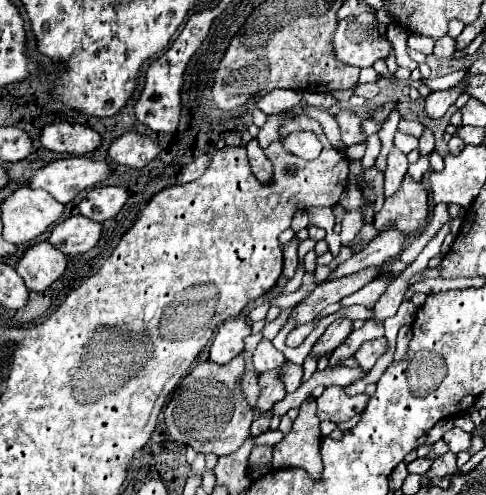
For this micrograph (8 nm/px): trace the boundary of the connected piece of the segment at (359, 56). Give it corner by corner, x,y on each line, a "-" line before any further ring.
372,13
338,21
332,45
338,61
356,67
370,67
376,59
388,57
390,51
388,39
378,35
376,17

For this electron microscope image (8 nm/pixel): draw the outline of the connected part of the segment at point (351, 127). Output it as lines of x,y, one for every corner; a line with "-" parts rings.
338,111
338,115
334,115
338,125
340,125
340,135
344,145
354,145
354,143
362,143
366,141
364,135
360,135
360,117
354,111

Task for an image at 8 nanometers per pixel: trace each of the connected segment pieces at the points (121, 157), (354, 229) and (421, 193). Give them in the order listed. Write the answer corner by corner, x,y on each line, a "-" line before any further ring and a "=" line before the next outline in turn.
124,133
122,137
112,141
108,149
108,157
116,165
128,165
128,167
142,169
148,161
152,161
158,155
158,151
160,147
148,135
=
348,211
344,215
344,221
342,221
342,231
340,231
340,239
342,239
342,245
348,245
360,231
360,227
364,225
364,217
360,211
=
410,173
404,175
400,189
384,199
382,209
374,217
374,227
384,231
386,227
398,229
404,235
416,233
428,223
428,191
422,181
416,181

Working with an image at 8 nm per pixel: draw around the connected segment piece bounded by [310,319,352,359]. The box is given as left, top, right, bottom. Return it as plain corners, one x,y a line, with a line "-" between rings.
336,319
332,325
326,327
324,335
314,343
310,355
318,357
318,359
328,355
328,351
336,349
350,335
350,325
352,325
350,319

